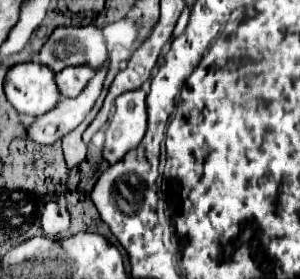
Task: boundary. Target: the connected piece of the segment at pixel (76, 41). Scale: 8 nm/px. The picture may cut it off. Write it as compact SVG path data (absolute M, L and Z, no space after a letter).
M56 27L42 45L38 61L54 73L70 65L90 65L98 69L108 57L102 31L96 27Z

